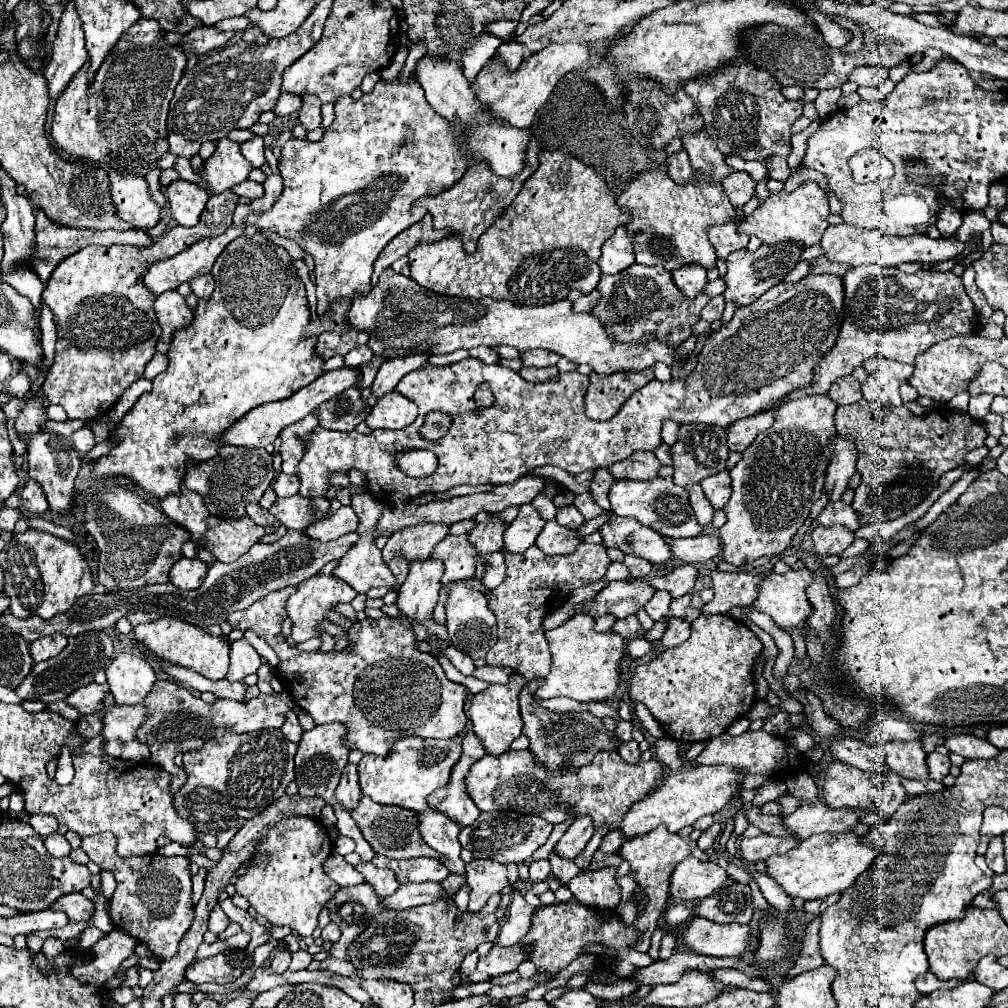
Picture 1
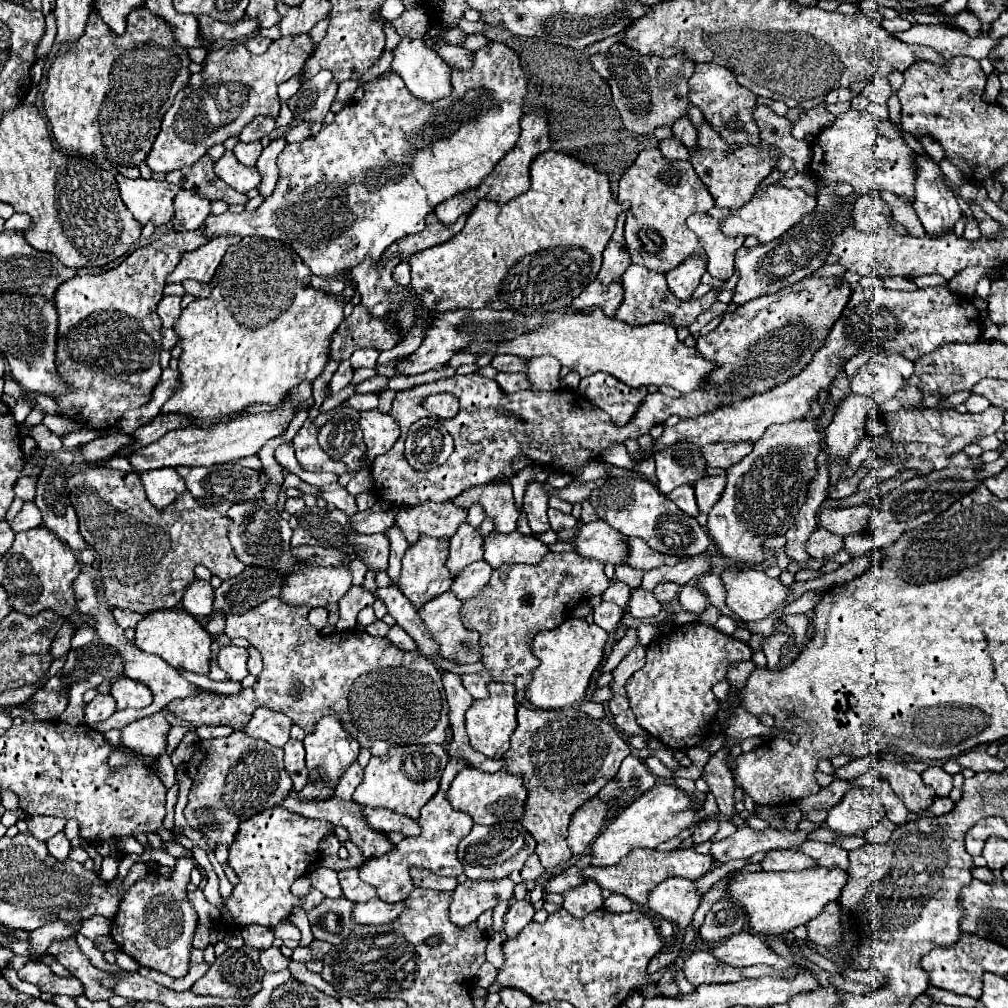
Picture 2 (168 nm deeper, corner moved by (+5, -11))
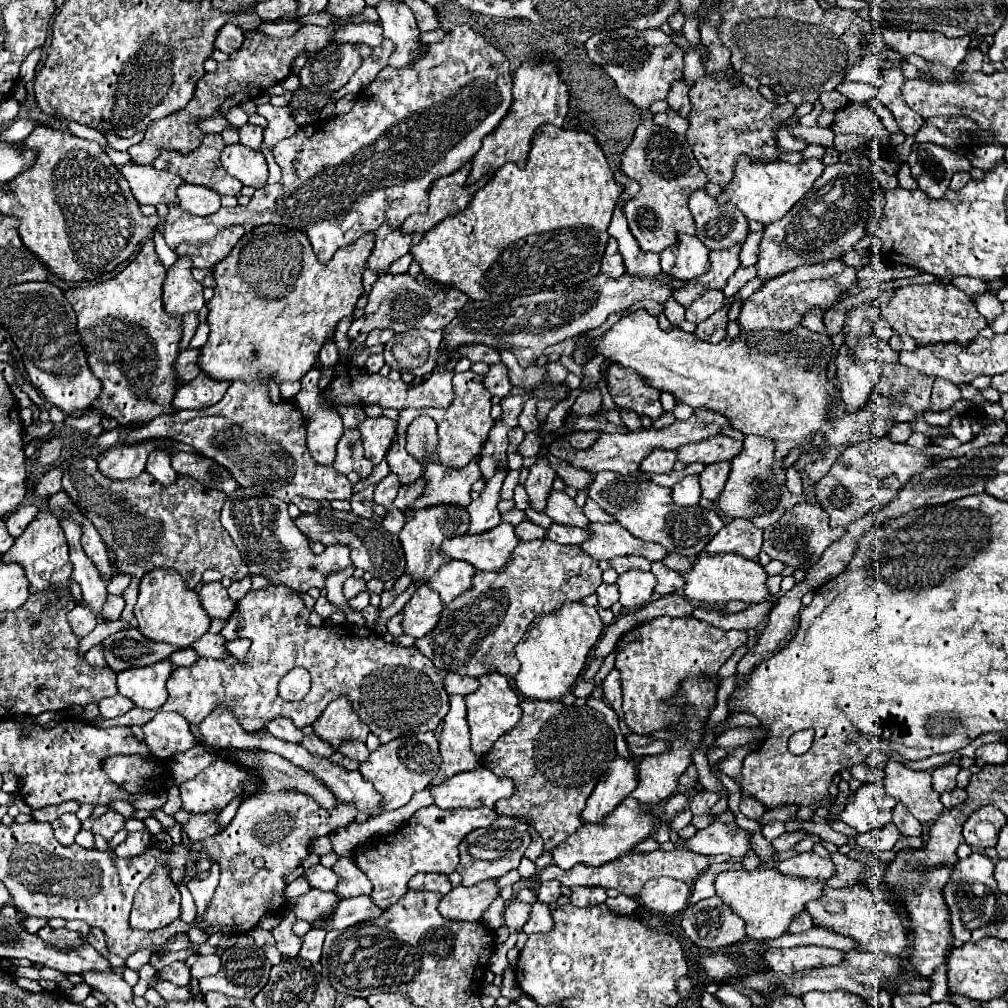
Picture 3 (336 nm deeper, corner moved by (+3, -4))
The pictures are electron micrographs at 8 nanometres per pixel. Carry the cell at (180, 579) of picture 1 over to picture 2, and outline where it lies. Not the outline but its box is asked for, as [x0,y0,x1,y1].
[181,579,215,617]

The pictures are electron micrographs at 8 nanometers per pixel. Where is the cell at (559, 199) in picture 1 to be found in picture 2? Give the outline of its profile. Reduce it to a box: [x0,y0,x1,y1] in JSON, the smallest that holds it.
[409,151,623,311]

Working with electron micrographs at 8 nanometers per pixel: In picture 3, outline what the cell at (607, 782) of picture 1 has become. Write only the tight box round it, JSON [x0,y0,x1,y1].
[431,768,513,808]

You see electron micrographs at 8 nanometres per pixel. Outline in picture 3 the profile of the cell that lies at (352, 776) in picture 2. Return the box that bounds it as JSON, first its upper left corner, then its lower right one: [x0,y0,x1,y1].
[339,742,369,764]

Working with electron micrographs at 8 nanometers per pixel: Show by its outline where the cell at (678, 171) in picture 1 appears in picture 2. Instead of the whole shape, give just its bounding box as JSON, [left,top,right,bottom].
[659,135,689,159]

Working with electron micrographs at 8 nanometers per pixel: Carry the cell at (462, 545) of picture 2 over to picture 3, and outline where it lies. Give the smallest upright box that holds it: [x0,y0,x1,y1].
[467,470,507,536]

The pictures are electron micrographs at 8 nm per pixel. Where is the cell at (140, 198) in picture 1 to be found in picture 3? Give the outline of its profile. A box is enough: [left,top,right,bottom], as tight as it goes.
[119,164,183,204]

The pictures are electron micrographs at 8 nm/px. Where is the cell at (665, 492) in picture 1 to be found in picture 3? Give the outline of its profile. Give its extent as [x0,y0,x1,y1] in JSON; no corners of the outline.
[587,472,723,556]

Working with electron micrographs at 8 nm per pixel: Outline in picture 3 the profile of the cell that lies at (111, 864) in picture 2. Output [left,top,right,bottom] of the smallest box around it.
[113,832,151,858]

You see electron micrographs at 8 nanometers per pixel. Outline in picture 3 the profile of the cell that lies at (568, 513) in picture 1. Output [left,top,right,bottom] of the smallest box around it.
[545,490,589,526]

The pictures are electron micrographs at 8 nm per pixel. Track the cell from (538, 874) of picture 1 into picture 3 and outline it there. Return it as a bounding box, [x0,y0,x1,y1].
[525,826,543,862]

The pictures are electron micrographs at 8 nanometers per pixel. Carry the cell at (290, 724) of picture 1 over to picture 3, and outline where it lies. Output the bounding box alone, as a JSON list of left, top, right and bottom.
[301,736,335,758]

